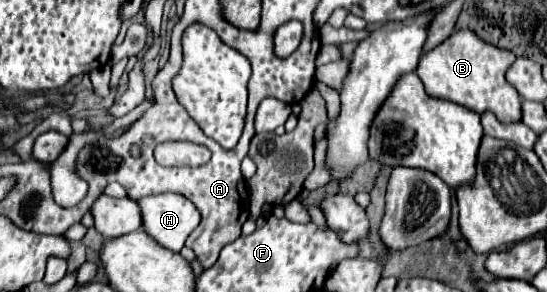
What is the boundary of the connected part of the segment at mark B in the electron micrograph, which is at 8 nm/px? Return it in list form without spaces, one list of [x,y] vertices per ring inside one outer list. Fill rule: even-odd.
[[[461,29],[421,57],[417,75],[423,81],[427,95],[431,97],[455,101],[457,105],[463,105],[479,115],[491,111],[501,123],[519,123],[521,97],[505,79],[511,63],[515,63],[515,55],[511,51],[483,43],[473,31]]]

